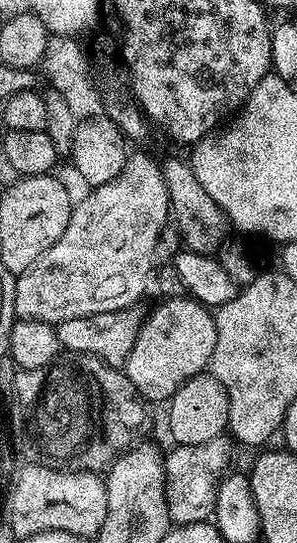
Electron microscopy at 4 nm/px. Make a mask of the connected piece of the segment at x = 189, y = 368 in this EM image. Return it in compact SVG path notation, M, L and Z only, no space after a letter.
M183 294L161 301L143 319L142 328L136 334L136 346L128 354L124 371L136 386L143 400L169 401L171 396L188 382L188 378L207 371L216 346L216 326L214 312L199 300Z

